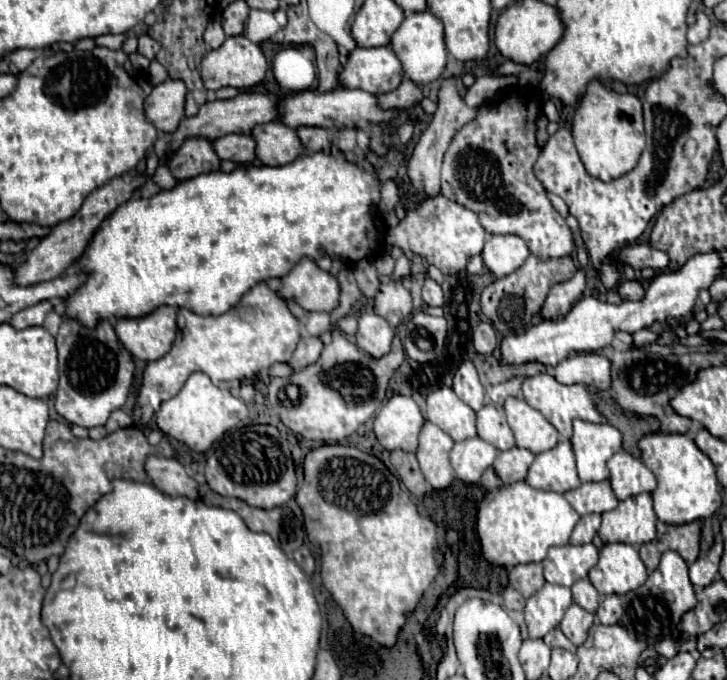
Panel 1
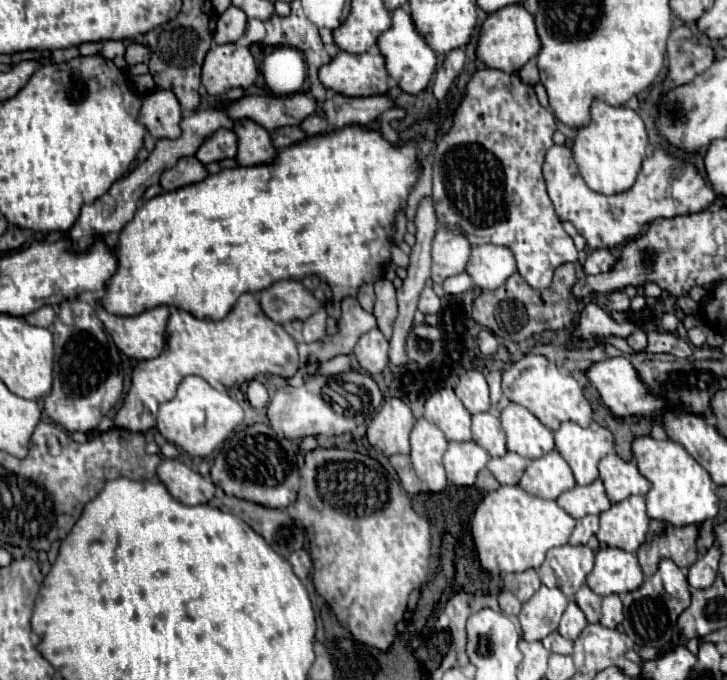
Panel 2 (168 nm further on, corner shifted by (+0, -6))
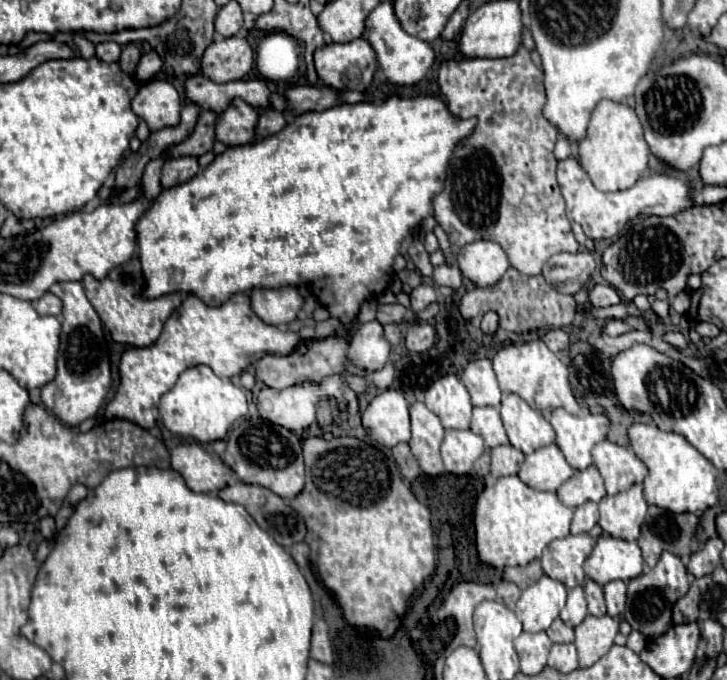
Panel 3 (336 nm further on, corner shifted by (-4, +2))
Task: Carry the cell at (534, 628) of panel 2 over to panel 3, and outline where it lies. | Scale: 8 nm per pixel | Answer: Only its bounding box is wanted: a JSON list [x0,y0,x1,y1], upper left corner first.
[516,575,566,631]

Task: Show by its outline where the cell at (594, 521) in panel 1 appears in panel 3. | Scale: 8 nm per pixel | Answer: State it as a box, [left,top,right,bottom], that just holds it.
[570,501,598,535]

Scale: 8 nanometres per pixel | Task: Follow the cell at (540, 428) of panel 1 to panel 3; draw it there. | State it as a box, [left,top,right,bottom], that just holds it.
[500,393,556,455]

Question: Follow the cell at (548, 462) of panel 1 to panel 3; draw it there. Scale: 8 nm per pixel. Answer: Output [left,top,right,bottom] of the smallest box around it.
[518,443,574,491]

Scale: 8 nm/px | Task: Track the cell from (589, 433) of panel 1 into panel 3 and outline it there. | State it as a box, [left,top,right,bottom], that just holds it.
[550,409,610,469]

